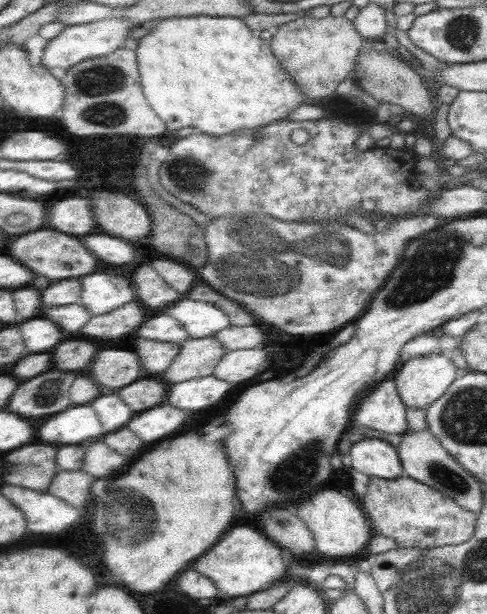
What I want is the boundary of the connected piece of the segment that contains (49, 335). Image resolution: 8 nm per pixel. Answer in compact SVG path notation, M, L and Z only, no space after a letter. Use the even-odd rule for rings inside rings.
M38 316L36 320L33 318L20 322L18 328L24 343L24 352L28 354L50 350L64 338L62 330L56 324L42 318L38 320Z

